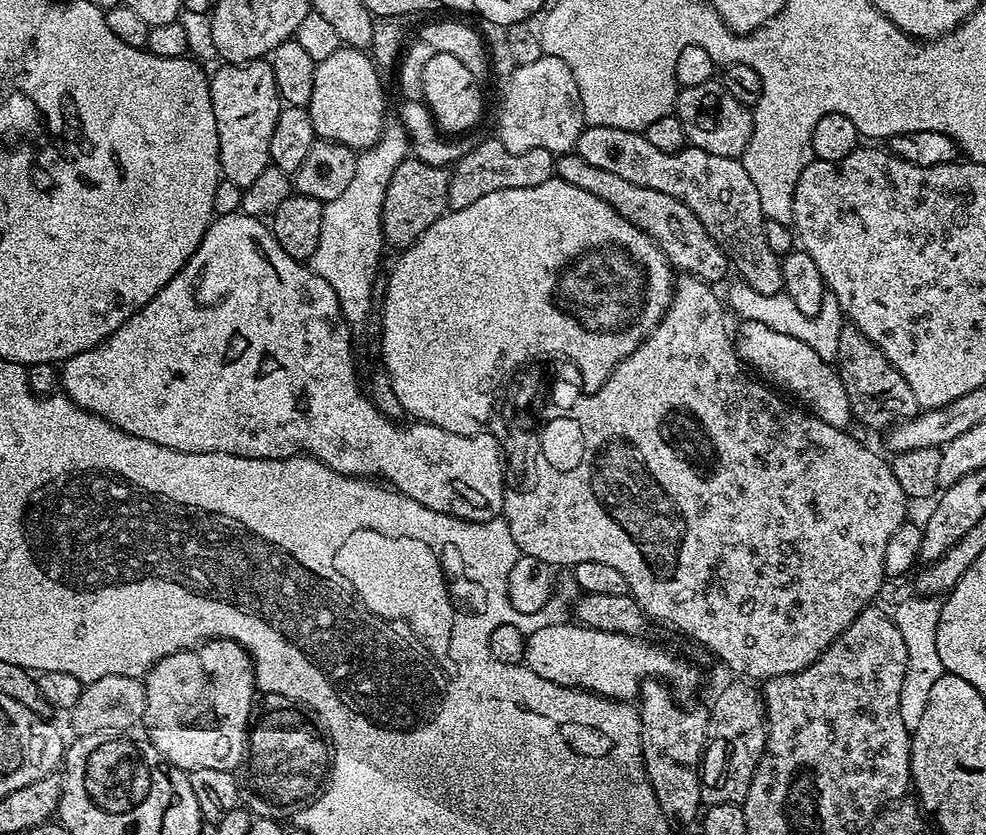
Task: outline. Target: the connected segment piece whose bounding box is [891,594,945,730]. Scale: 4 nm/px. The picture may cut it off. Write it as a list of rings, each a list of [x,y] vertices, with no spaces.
[[[913,595],[913,600],[904,600],[891,613],[893,622],[898,626],[898,634],[906,641],[906,678],[902,686],[900,709],[902,722],[909,730],[918,726],[926,702],[930,699],[930,690],[938,678],[944,676],[942,658],[938,658],[938,618],[941,601],[935,596]]]

